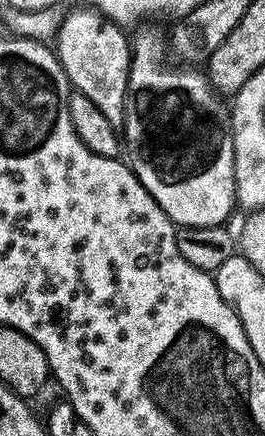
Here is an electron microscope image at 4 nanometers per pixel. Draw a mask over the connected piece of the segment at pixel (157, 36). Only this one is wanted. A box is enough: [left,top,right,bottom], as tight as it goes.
[125,29,236,226]

